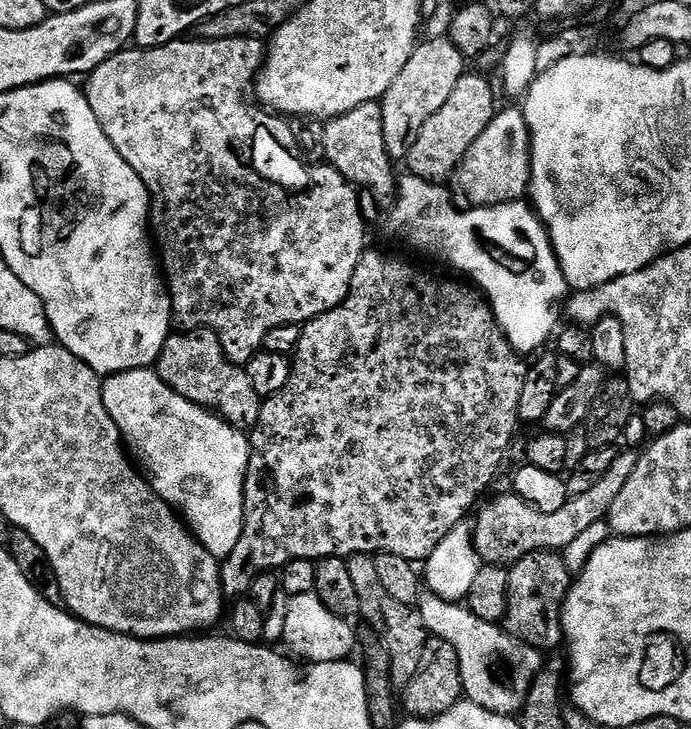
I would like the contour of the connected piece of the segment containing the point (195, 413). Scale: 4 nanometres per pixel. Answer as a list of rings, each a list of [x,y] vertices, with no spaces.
[[[135,368],[129,372],[119,372],[107,377],[103,381],[104,385],[104,405],[114,418],[114,422],[120,431],[120,439],[124,441],[127,451],[134,457],[139,471],[146,477],[151,488],[158,493],[162,499],[169,504],[182,517],[189,533],[196,537],[196,541],[208,551],[211,556],[219,557],[221,554],[232,552],[237,546],[244,533],[244,483],[248,477],[248,464],[252,460],[252,446],[249,437],[244,437],[245,433],[234,425],[228,423],[223,416],[215,411],[209,410],[190,402],[185,396],[179,396],[171,386],[163,380],[152,368]]]

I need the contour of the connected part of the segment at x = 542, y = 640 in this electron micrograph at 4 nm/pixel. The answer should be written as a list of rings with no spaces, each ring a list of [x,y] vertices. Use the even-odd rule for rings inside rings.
[[[543,550],[526,555],[508,568],[508,613],[504,615],[502,627],[515,640],[531,648],[547,650],[565,643],[560,613],[564,611],[564,600],[574,576],[568,573],[568,564],[562,557],[559,551]]]

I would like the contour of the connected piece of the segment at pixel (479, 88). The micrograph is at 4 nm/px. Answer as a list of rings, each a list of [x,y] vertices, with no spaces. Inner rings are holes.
[[[466,74],[458,78],[458,86],[454,86],[450,98],[446,98],[446,106],[442,106],[442,110],[438,110],[438,114],[434,114],[434,118],[430,118],[426,126],[422,126],[414,146],[410,146],[406,161],[407,171],[418,178],[433,182],[444,182],[448,175],[449,179],[460,167],[470,146],[490,126],[497,111],[496,96],[486,77]]]

